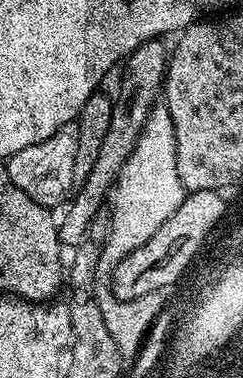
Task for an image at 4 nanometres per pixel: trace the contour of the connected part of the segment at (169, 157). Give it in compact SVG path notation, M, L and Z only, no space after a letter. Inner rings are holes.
M155 104L148 120L142 129L142 135L136 140L136 148L128 156L124 168L120 172L116 185L112 190L112 206L109 211L110 229L107 232L106 243L96 267L94 296L100 308L108 333L116 342L116 347L123 359L133 360L141 352L142 342L156 320L160 306L153 297L120 300L112 292L110 277L114 274L116 264L124 260L144 240L152 240L156 236L156 228L180 208L186 199L188 191L182 187L180 176L176 172L176 136L172 128L172 116L164 104Z

